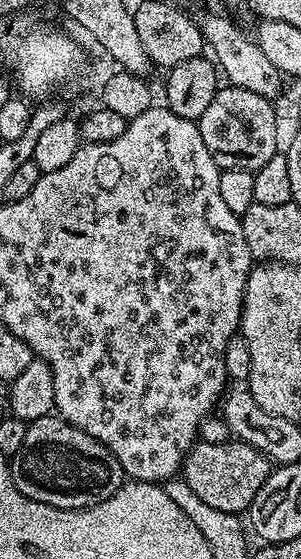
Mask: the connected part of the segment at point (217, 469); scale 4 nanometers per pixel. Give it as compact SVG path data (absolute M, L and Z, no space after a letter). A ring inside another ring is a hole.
M225 439L213 445L203 440L190 450L180 470L181 476L208 503L208 507L216 507L216 511L242 515L247 512L256 493L264 487L265 481L272 472L272 462L251 445L237 439ZM203 444L203 445L202 445Z

